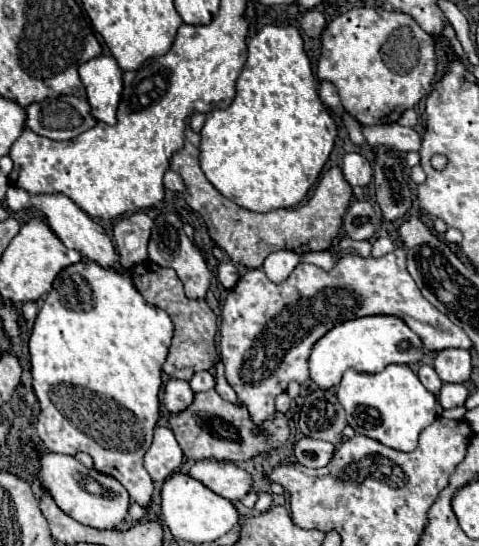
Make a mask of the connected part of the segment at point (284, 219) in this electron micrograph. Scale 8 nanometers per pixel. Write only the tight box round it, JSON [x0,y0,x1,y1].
[170,126,352,268]

